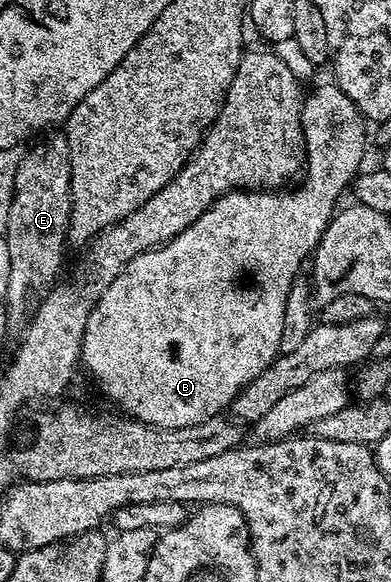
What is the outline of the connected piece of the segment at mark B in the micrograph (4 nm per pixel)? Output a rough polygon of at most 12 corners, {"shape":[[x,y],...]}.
{"shape":[[336,83],[298,189],[225,193],[101,293],[80,364],[191,427],[280,354],[365,157]]}

